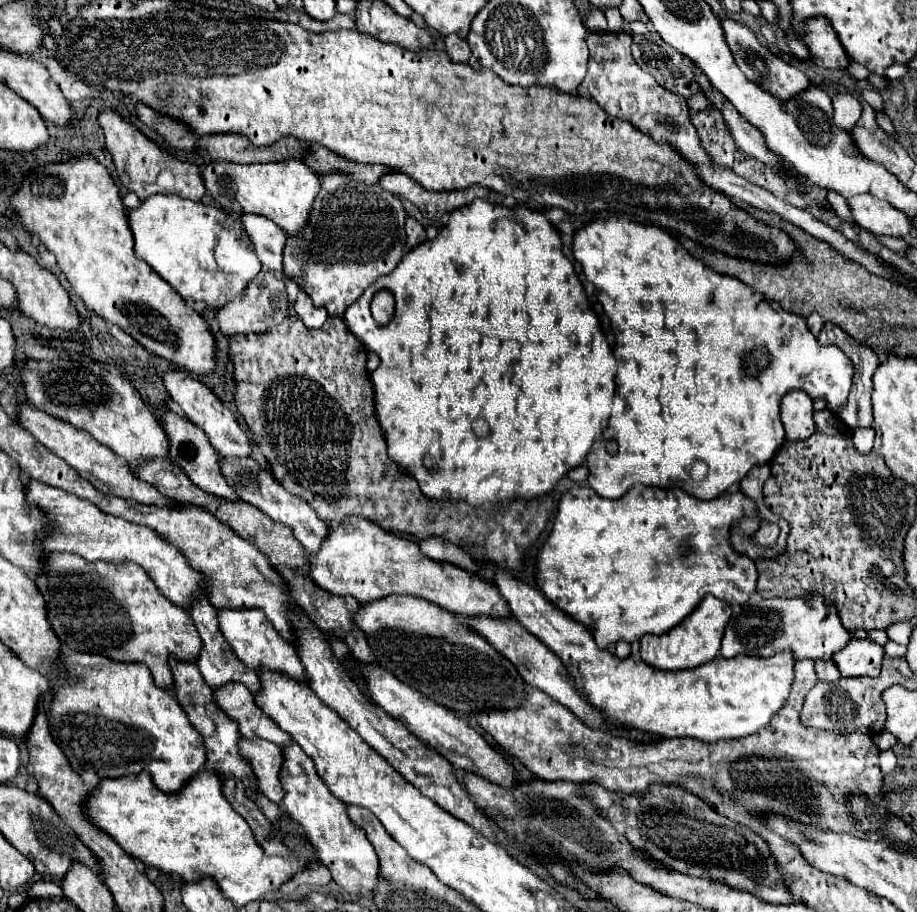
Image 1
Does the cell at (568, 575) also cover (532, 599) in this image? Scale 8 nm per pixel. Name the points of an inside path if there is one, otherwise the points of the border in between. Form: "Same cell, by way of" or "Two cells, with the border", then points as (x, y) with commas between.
Two cells, with the border (538, 588), (549, 601), (552, 601), (561, 611), (567, 613), (569, 617), (572, 617), (575, 621), (580, 621), (582, 626), (590, 627)

